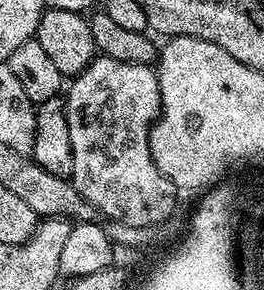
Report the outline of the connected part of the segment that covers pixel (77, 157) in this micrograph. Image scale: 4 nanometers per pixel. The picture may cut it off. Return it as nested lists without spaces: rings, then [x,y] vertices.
[[[96,56],[90,66],[73,75],[64,94],[68,133],[72,139],[72,172],[69,181],[76,192],[94,206],[103,219],[130,225],[160,225],[174,210],[174,185],[156,168],[150,151],[150,127],[162,109],[160,84],[153,65],[128,64],[124,60]]]

